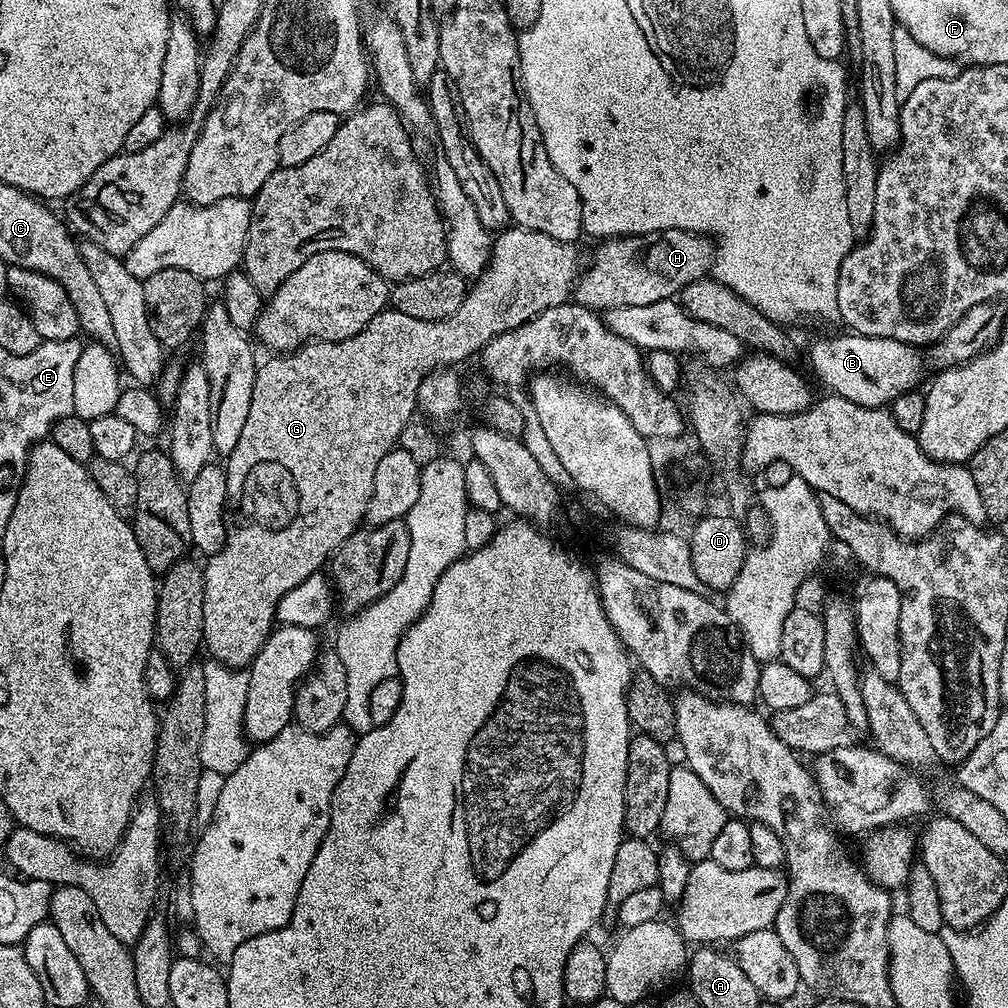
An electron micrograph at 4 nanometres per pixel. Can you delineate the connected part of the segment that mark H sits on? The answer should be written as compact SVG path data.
M662 230L661 232L651 232L645 236L618 236L608 238L603 241L604 244L592 256L592 261L587 261L586 267L581 271L574 289L575 303L582 305L584 308L593 310L607 310L610 308L629 308L630 306L650 306L650 302L662 302L679 297L680 291L688 286L690 282L695 280L703 280L709 275L708 272L712 268L712 244L714 245L713 237L704 236L700 232L687 232L686 230Z

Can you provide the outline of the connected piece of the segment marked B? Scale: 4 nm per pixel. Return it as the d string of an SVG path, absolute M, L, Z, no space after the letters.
M846 332L844 336L816 341L808 352L808 360L819 380L831 393L846 398L855 405L882 408L891 405L902 394L919 389L924 376L924 360L911 344L902 344L890 338L858 335Z

